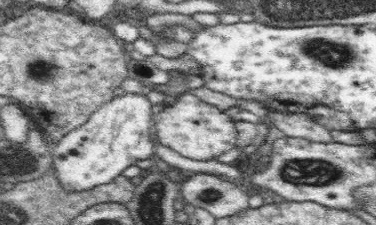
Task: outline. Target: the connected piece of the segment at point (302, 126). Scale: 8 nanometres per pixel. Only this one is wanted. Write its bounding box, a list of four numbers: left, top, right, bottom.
[264,112,333,143]

